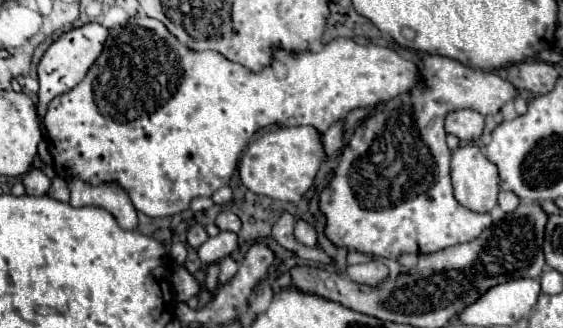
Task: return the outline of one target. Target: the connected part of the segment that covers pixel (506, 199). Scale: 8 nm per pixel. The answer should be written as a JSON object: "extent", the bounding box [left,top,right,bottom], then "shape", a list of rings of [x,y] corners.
{"extent":[499,191,519,213],"shape":[[[501,191],[499,193],[499,207],[505,211],[505,213],[511,213],[515,211],[515,207],[519,205],[519,197],[511,191]]]}

